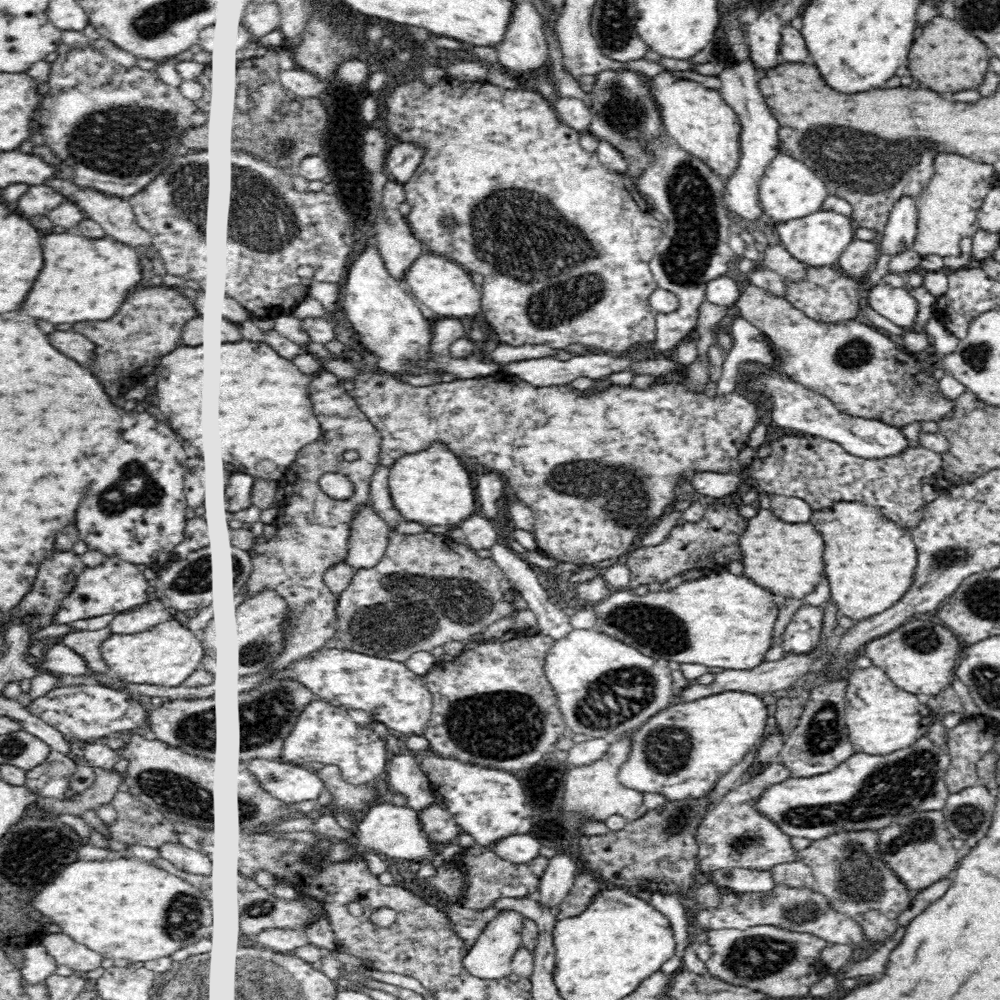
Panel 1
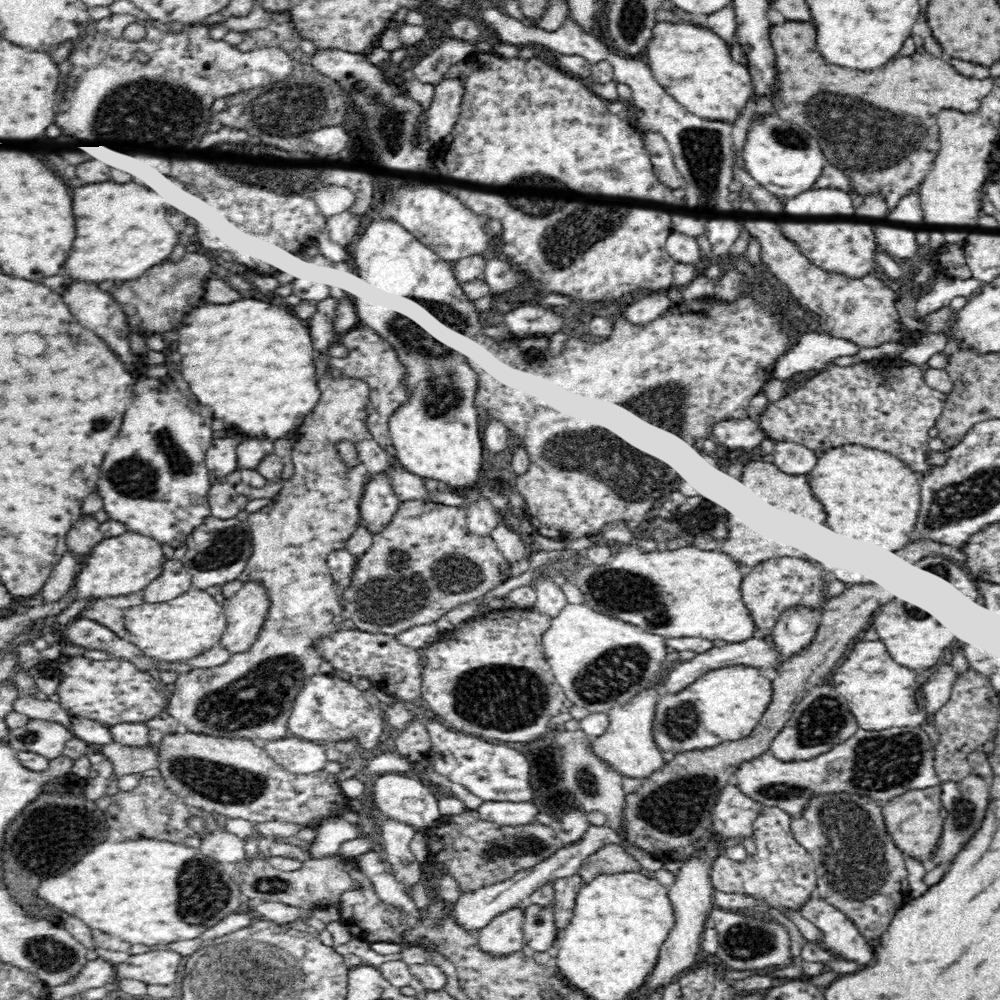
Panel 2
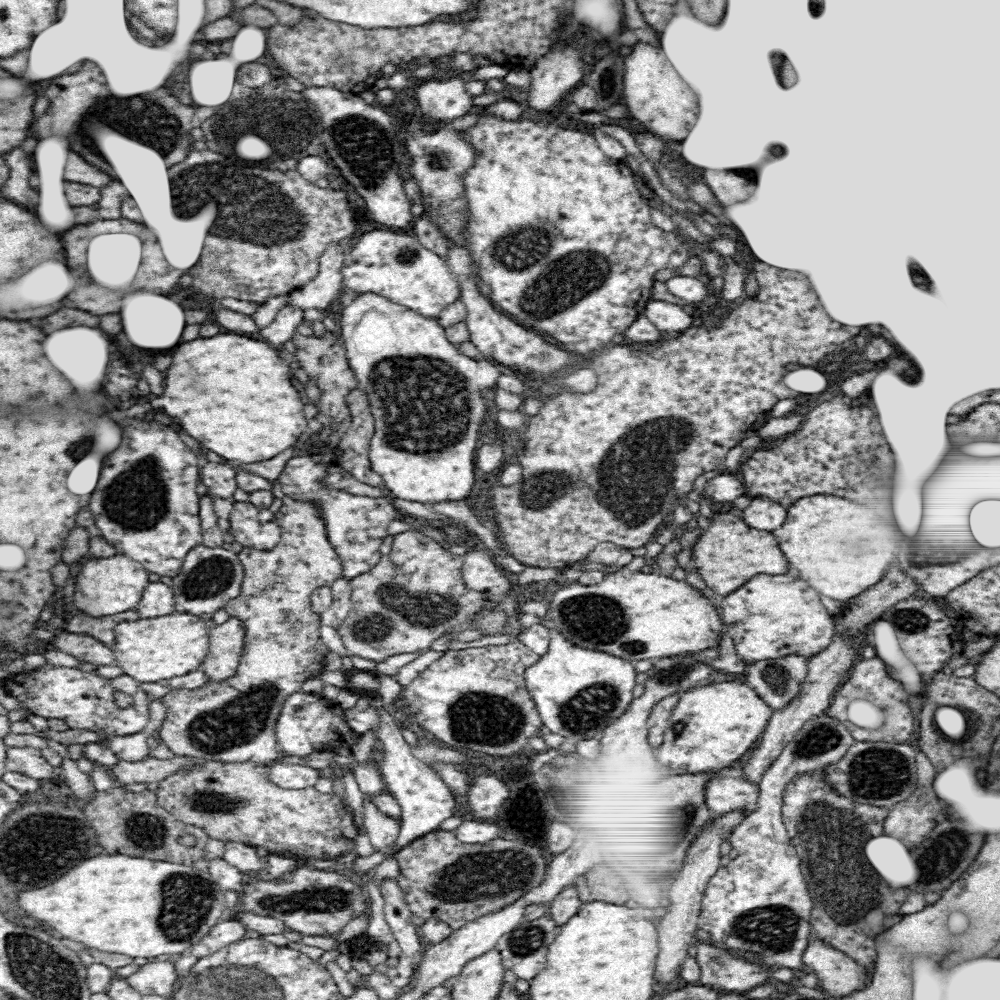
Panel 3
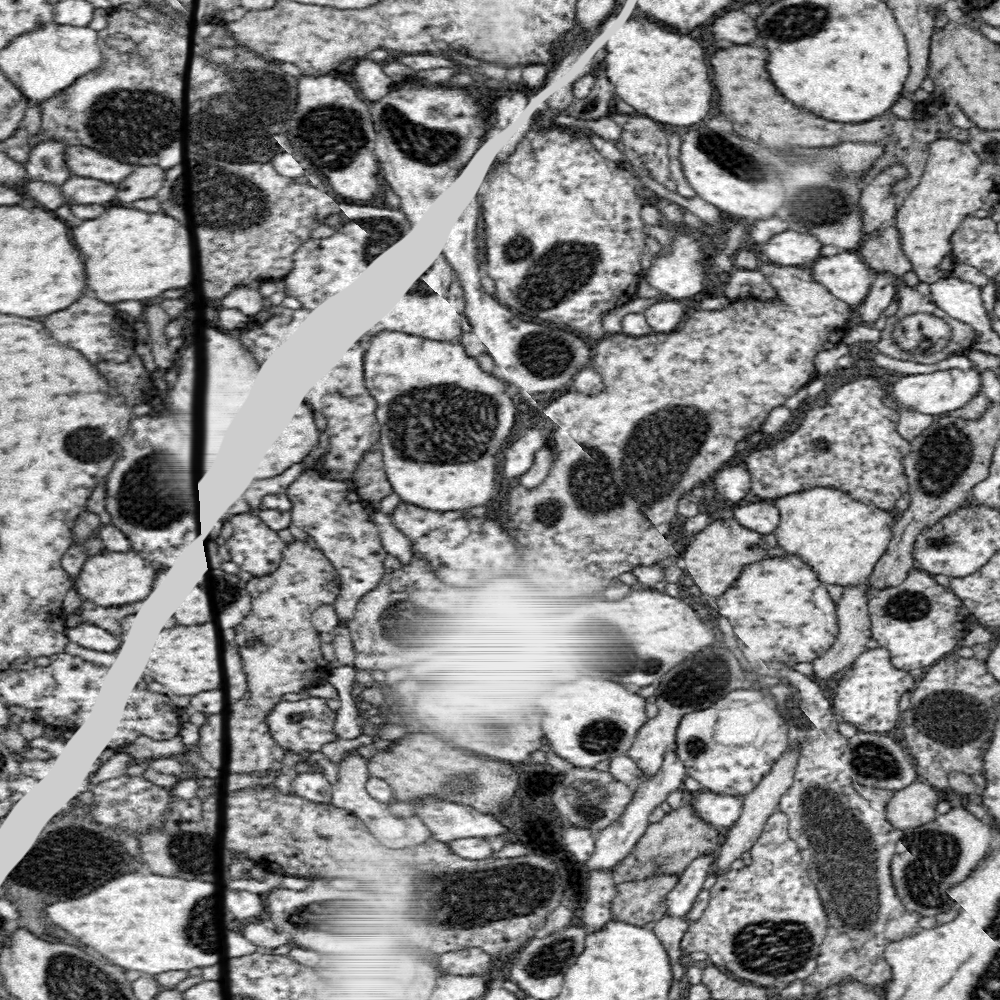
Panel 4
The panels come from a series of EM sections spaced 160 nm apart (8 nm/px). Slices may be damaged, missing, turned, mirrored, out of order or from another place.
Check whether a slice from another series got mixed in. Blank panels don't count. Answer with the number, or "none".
none

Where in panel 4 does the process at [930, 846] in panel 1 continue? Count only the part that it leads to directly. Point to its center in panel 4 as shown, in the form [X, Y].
[915, 805]

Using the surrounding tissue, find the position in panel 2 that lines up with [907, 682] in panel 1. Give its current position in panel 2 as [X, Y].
[901, 661]

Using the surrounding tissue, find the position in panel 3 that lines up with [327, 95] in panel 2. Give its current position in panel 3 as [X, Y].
[306, 125]

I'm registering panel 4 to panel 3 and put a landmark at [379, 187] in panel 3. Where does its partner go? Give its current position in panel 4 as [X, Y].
[347, 167]

